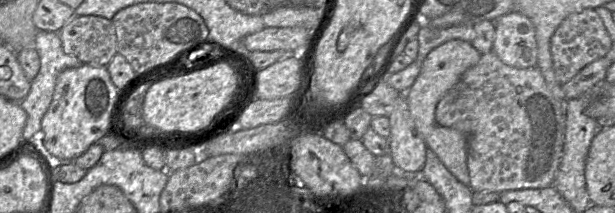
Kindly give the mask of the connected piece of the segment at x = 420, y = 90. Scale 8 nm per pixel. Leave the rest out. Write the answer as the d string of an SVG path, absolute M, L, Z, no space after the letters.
M455 39L445 42L428 53L415 82L407 92L402 93L416 130L427 148L431 149L445 167L466 186L470 184L467 137L459 130L440 126L435 120L435 109L442 97L459 81L462 74L479 62L481 55L467 41Z

